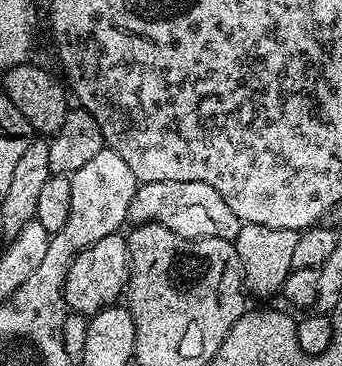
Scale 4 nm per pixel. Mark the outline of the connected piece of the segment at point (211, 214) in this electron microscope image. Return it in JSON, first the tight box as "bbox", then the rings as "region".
{"bbox":[127,180,241,242],"region":[[[166,180],[165,182],[139,184],[133,194],[133,202],[129,202],[127,218],[135,226],[140,224],[160,224],[169,230],[173,230],[173,234],[190,240],[221,238],[222,240],[234,242],[241,225],[237,214],[233,214],[233,209],[225,203],[225,198],[221,198],[221,194],[217,194],[217,190],[213,190],[213,186],[209,186],[205,182],[169,182]]]}

